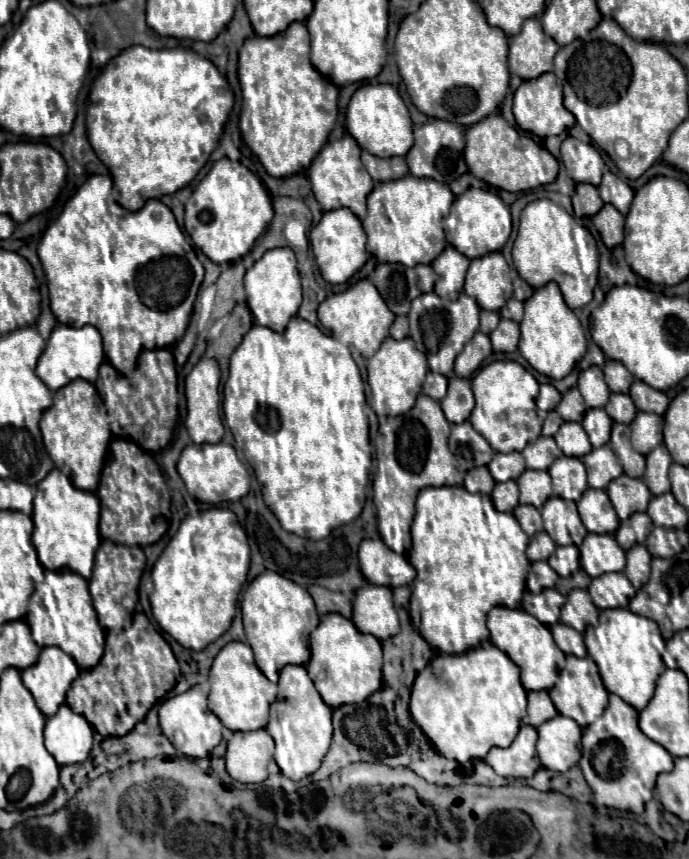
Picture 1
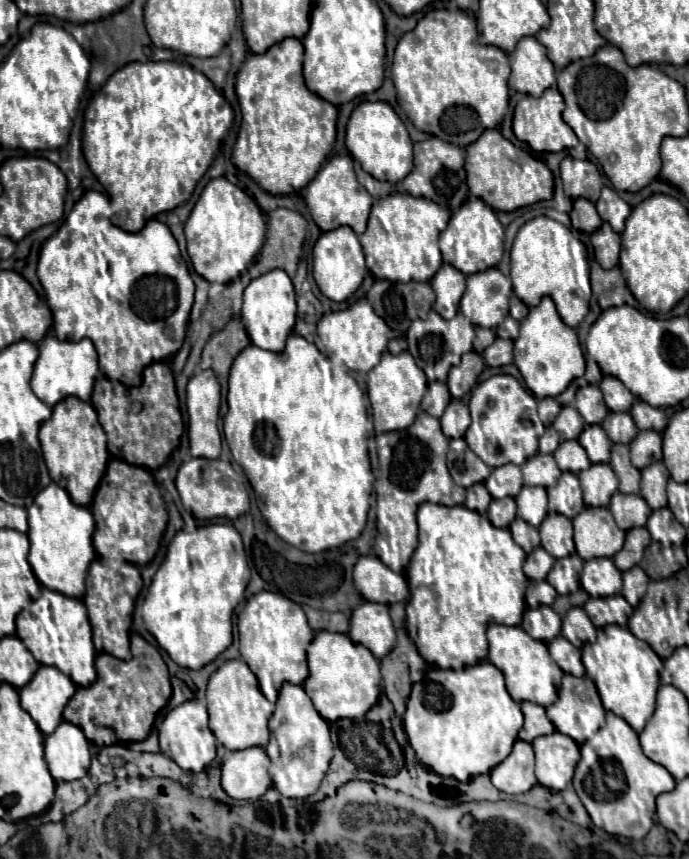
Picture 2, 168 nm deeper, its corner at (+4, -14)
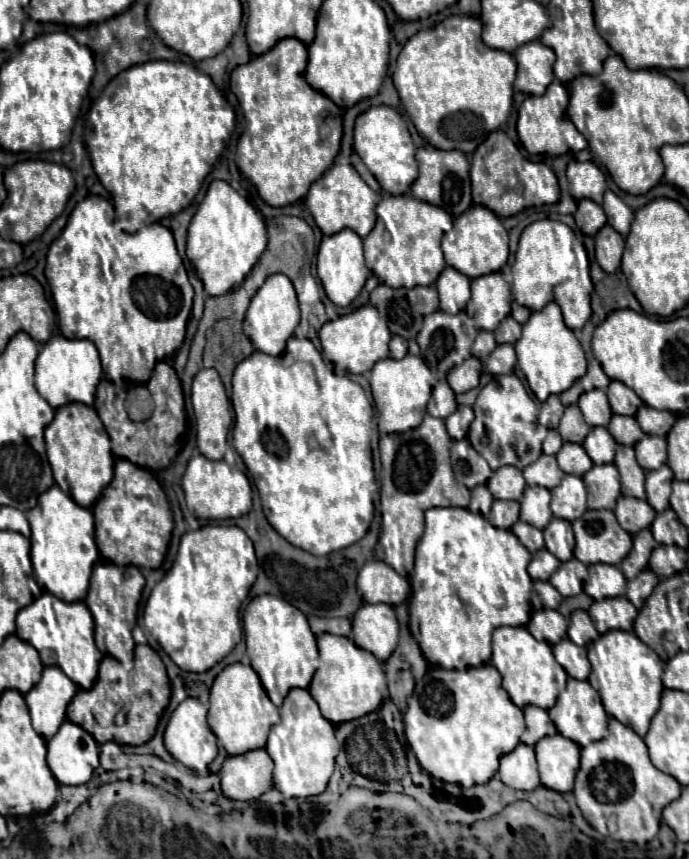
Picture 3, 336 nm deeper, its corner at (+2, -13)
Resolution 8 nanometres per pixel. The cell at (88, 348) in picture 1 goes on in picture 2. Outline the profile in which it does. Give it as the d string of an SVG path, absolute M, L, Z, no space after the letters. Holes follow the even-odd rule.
M46 336L40 342L40 358L36 360L30 384L34 394L48 406L54 406L62 398L74 396L74 394L80 400L88 402L96 374L98 374L98 354L92 342L88 342L88 338L80 342L60 342L56 336Z

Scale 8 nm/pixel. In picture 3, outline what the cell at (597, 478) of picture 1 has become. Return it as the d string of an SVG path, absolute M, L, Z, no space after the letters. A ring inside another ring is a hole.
M614 463L594 465L582 475L588 489L588 509L614 509L620 497L620 477Z

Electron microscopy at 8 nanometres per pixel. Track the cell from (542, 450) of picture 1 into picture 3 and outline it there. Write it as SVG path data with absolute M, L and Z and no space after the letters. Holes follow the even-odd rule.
M540 455L522 473L524 473L524 479L528 485L538 485L538 487L546 487L546 489L552 489L554 485L558 485L558 481L562 481L562 477L564 477L562 469L556 463L556 457L550 457L550 455Z

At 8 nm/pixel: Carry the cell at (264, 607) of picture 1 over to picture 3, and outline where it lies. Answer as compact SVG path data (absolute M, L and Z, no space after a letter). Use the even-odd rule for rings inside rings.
M258 595L248 603L244 611L244 635L250 665L258 673L262 687L276 707L282 707L282 701L290 689L306 689L310 685L312 675L318 667L318 649L308 619L300 609L286 605L286 601L280 597Z

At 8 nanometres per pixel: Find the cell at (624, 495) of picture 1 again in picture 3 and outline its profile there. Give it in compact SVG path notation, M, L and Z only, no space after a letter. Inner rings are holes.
M620 497L618 505L614 509L614 515L616 515L618 523L622 525L622 529L626 529L630 535L634 535L642 529L648 529L656 517L656 513L648 505L648 501L636 499L636 497Z

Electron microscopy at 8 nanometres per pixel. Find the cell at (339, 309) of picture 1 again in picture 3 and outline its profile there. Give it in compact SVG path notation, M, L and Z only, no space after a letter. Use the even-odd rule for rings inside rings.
M364 305L356 309L354 313L342 315L336 321L328 321L320 329L320 343L324 349L324 357L348 373L368 373L376 361L388 357L388 343L390 343L390 331L386 329L386 321L378 317L378 311L374 305Z

